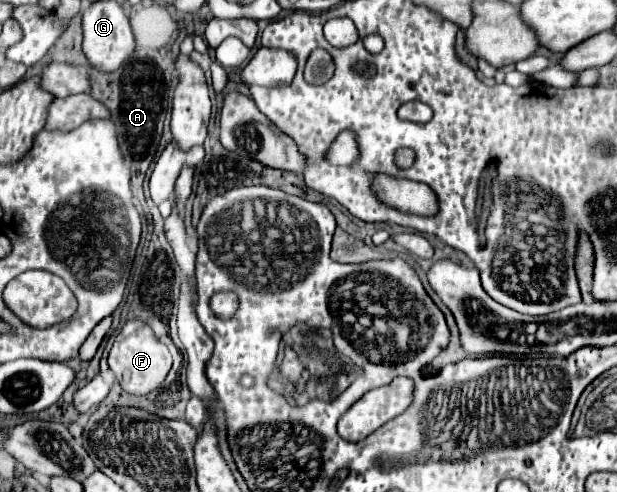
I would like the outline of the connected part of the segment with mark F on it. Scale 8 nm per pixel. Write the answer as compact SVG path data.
M129 319L121 327L121 331L115 337L115 343L109 351L109 367L113 369L121 387L127 393L147 395L149 391L157 389L163 383L163 379L167 377L167 373L171 369L171 353L161 341L157 341L153 329L147 323L143 323L139 319Z

